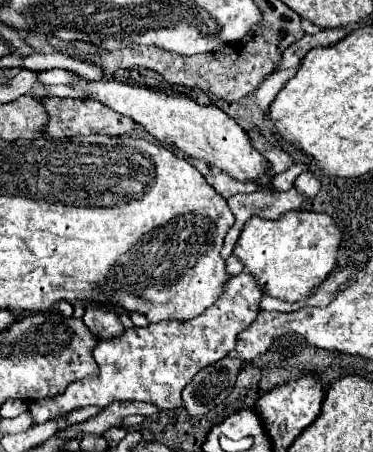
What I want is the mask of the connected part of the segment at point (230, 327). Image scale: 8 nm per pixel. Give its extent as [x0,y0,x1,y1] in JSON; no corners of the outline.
[28,272,262,424]

